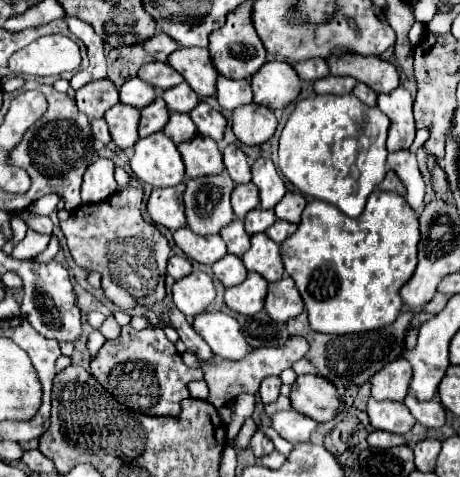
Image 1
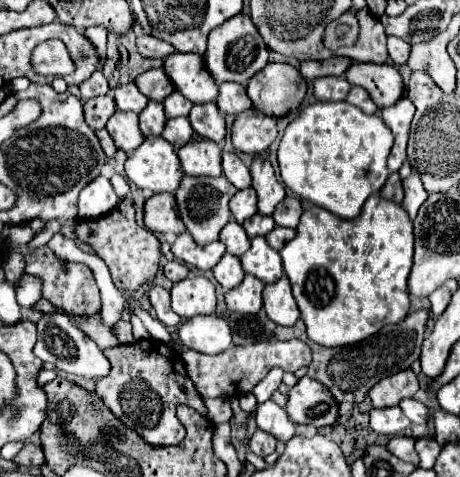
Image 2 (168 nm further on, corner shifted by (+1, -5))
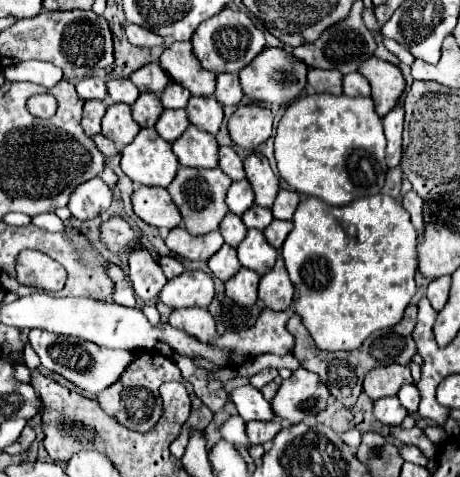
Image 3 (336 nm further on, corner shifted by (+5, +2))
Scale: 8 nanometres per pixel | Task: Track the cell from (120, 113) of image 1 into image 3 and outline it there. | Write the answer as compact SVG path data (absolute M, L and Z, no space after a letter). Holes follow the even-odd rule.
M111 104L103 116L101 126L103 126L103 136L113 140L119 150L127 146L133 140L133 136L139 132L139 126L131 118L131 106L127 104Z

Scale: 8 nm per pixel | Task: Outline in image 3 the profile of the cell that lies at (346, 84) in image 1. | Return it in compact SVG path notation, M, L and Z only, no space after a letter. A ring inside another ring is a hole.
M311 68L309 76L307 76L309 86L315 92L329 92L329 94L341 94L341 82L343 82L343 74L335 72L335 70L319 70L319 68Z

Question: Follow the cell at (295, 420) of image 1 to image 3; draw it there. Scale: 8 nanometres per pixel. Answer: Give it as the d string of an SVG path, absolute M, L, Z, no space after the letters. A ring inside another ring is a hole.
M251 384L233 388L229 392L229 396L235 402L239 416L245 422L251 422L251 420L271 420L271 418L275 418L273 410L271 410L271 404L263 398L263 394L257 388L251 388Z

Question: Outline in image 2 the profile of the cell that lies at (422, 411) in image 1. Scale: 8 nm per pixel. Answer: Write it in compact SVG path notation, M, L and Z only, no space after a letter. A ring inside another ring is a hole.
M403 399L399 403L399 407L403 409L403 413L409 417L411 423L417 423L417 425L425 425L429 421L429 407L417 399Z

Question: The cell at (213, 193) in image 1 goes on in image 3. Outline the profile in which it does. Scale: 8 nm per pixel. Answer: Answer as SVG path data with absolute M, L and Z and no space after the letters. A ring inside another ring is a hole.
M179 168L175 180L167 186L167 192L171 194L173 202L177 204L179 212L183 216L185 228L193 236L203 236L211 230L217 230L223 216L229 212L227 204L225 204L225 194L227 194L229 186L231 186L231 180L219 168L211 168L211 170Z

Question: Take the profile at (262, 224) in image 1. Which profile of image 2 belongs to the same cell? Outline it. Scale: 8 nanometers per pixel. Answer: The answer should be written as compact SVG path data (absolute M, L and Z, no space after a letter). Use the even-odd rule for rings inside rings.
M255 213L251 219L247 219L247 223L243 223L243 229L247 231L249 239L253 239L253 237L257 237L257 235L267 235L273 227L275 227L273 217L259 215L259 213Z

